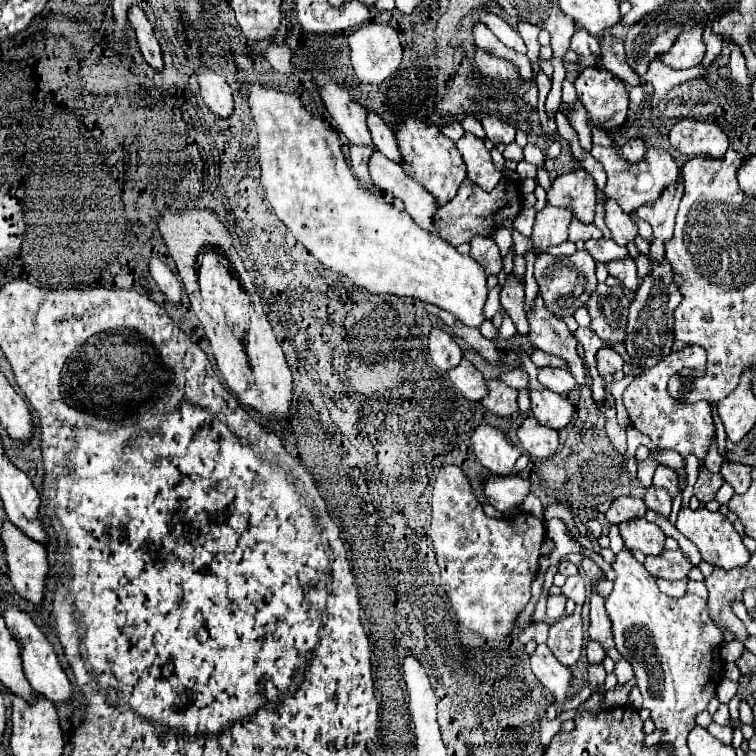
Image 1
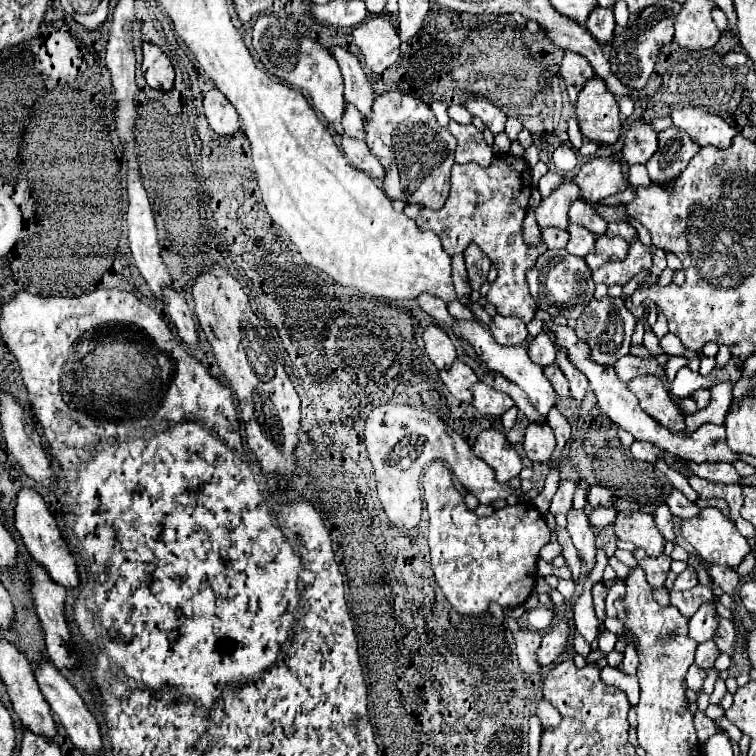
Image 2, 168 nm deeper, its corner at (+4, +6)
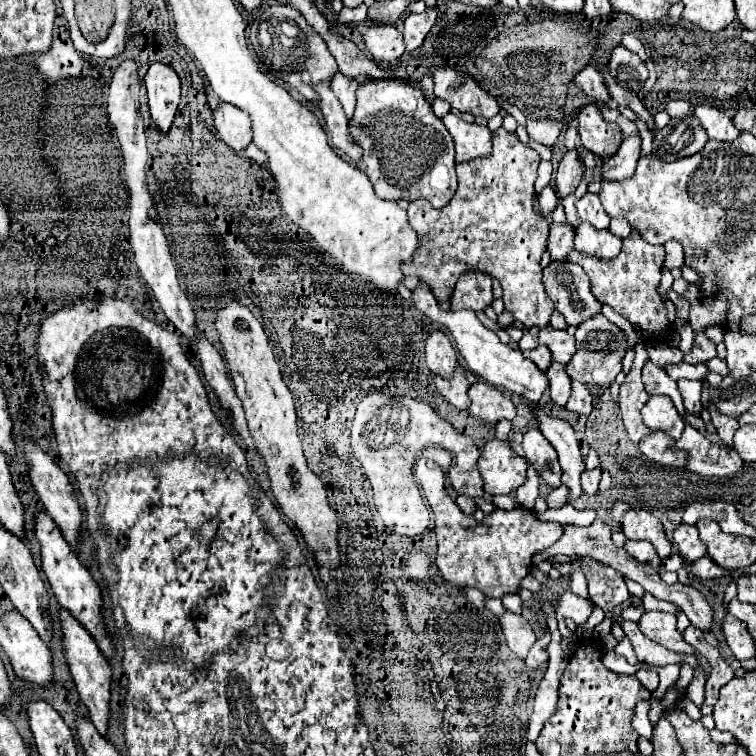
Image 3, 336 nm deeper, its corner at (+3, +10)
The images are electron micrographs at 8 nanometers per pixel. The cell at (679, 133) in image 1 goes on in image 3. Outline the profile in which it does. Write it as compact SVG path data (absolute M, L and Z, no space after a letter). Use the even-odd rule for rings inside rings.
M696 106L694 116L700 120L700 126L712 140L732 142L740 136L740 130L732 124L732 118L726 116L722 110L712 106Z

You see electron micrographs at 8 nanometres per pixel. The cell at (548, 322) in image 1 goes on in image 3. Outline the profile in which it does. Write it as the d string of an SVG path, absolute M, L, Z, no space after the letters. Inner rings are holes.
M572 380L572 396L570 396L566 408L572 410L572 412L578 412L578 414L586 414L586 416L590 414L592 396L590 396L590 392L588 392L588 388L584 384Z

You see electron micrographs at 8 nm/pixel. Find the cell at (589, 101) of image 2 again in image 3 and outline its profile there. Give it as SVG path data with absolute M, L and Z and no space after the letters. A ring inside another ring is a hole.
M588 104L580 110L578 134L582 138L582 146L602 158L612 156L622 142L620 128L614 122L606 122L596 104Z

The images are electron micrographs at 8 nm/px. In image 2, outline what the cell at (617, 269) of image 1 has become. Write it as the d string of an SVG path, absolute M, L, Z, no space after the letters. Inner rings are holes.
M597 236L595 238L595 250L587 254L585 262L591 270L601 268L605 262L611 260L623 260L627 254L627 242L623 238L609 238L609 236Z

